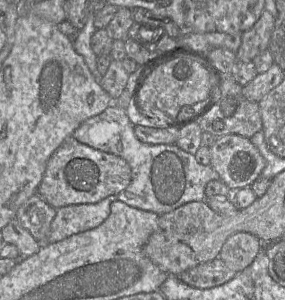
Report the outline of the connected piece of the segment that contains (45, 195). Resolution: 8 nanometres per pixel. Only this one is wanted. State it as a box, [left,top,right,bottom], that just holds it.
[36,136,131,209]

